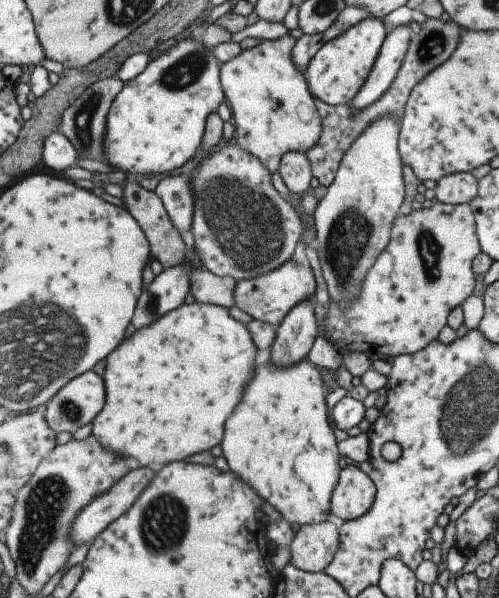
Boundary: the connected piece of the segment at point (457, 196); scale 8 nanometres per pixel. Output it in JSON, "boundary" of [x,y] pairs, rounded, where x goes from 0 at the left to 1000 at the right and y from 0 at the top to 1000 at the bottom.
{"boundary":[[[916,288],[886,296],[868,318],[880,339],[938,341],[956,326],[956,303],[942,288]]]}

